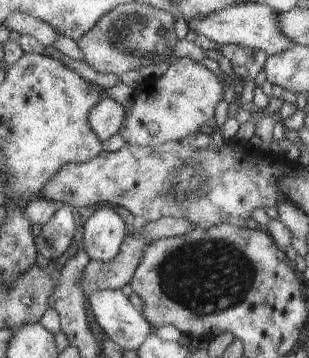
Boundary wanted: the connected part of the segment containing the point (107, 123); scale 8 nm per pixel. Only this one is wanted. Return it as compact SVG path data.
M106 97L92 108L90 123L102 141L119 132L125 122L125 109L113 98Z

